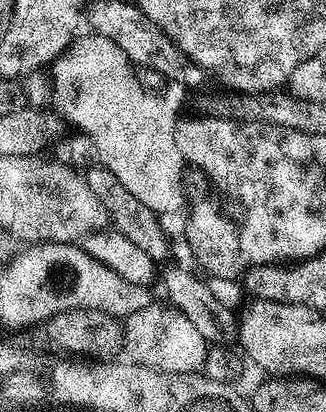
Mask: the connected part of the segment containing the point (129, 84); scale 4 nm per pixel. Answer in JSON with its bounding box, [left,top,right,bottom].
[49,35,183,215]

